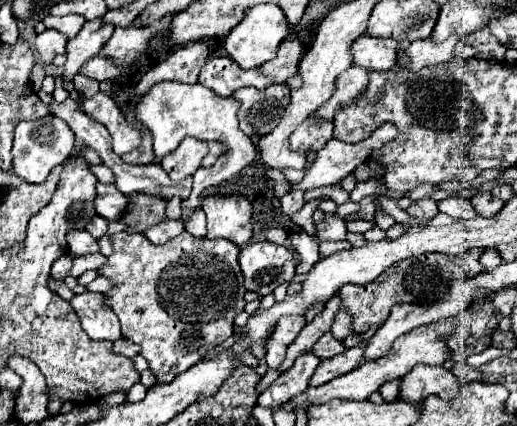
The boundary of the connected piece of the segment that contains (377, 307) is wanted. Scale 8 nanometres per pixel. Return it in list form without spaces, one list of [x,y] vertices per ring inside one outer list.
[[[464,252],[458,256],[452,254],[420,254],[416,258],[406,258],[404,262],[398,262],[392,266],[392,270],[386,270],[376,278],[376,282],[370,282],[368,286],[352,286],[344,284],[340,288],[340,298],[342,298],[342,308],[350,314],[352,318],[352,332],[354,334],[364,334],[370,328],[376,328],[386,322],[390,308],[396,304],[424,304],[430,306],[434,302],[440,302],[448,290],[452,280],[460,278],[472,278],[480,274],[484,268],[480,264],[480,256],[474,252]]]

